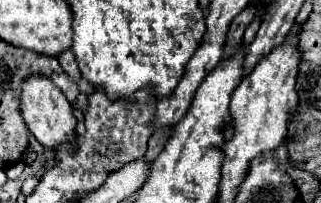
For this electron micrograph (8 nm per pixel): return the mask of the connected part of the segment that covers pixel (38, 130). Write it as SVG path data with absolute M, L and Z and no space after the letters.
M29 75L23 81L19 105L21 105L21 115L23 115L29 131L35 135L35 139L45 149L57 149L57 145L61 145L61 143L73 143L75 141L77 119L73 117L73 107L65 99L61 89L53 81L49 81L45 75Z

